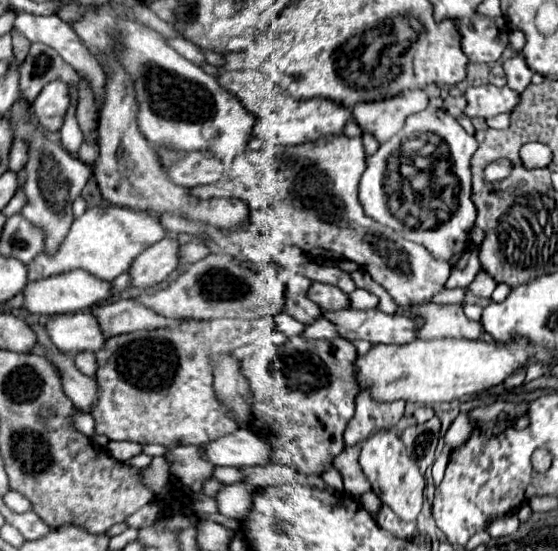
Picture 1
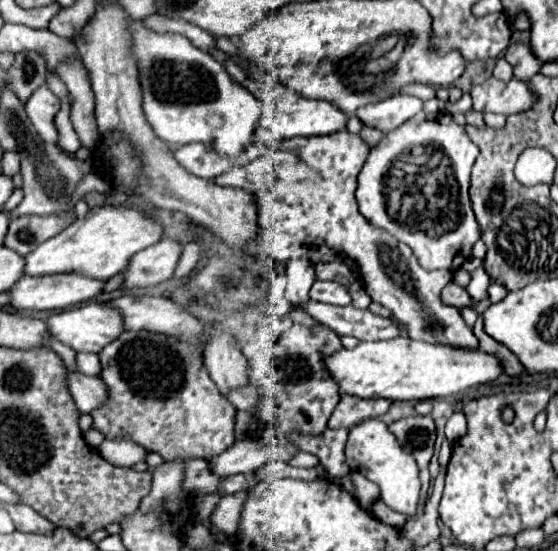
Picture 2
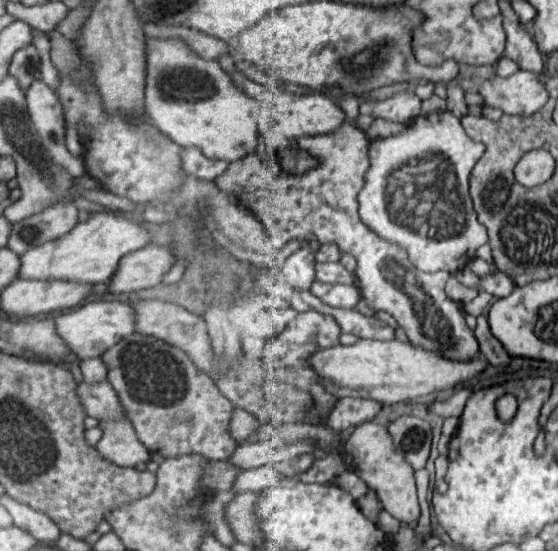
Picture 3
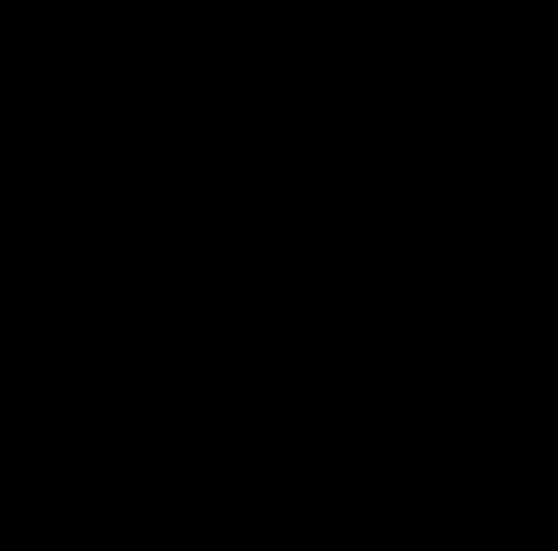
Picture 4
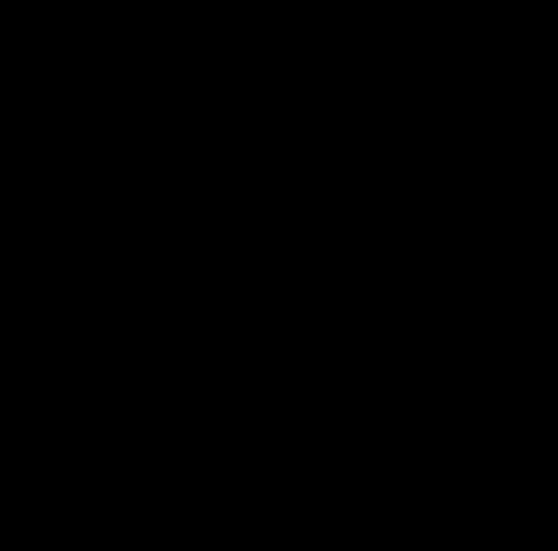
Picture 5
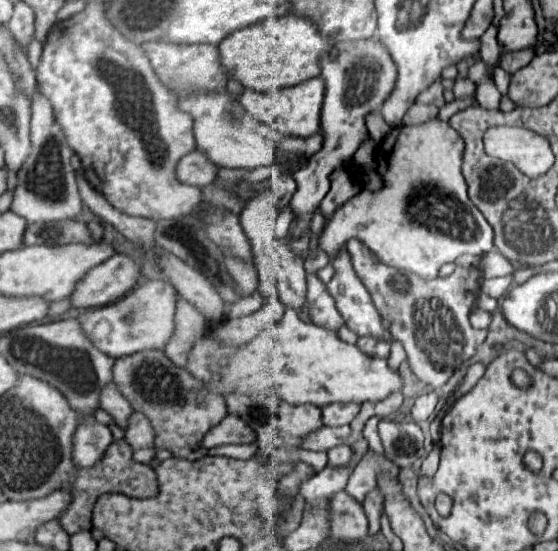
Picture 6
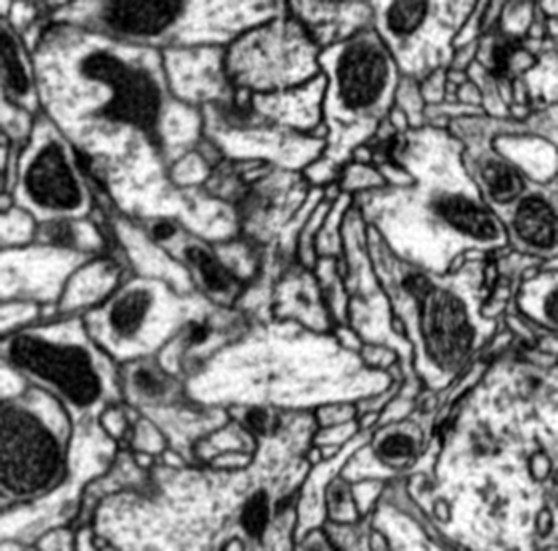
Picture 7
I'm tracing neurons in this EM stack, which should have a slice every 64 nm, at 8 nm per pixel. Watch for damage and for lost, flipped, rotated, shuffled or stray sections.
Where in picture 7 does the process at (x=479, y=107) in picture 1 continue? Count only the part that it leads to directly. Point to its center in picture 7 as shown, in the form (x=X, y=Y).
(x=552, y=78)

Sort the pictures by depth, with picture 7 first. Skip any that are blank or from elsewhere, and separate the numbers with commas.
7, 6, 3, 2, 1

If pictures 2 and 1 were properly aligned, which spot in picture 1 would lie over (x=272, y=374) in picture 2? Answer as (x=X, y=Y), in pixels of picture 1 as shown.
(x=277, y=373)

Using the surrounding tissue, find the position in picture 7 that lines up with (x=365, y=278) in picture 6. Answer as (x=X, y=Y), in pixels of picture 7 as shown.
(x=381, y=272)

